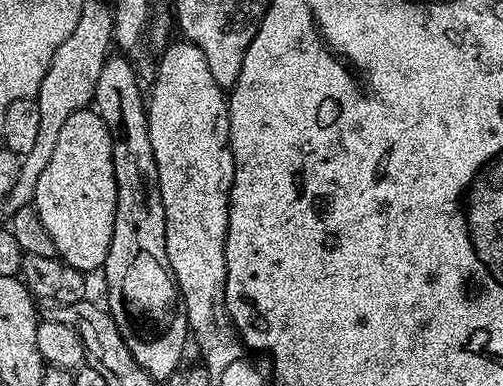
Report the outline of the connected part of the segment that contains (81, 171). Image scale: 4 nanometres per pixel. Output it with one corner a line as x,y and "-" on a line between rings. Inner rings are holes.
89,108
77,109
71,114
71,118
67,118
67,122
63,122
63,130
59,130
59,142
55,142
55,154
51,154
47,170
39,174
39,182
33,195
32,207
37,209
47,234
51,234
51,242
55,242
57,256
66,260
75,270
86,274
92,274
96,268
97,271
104,269
107,250
111,246
117,205
112,145
111,134
99,113

